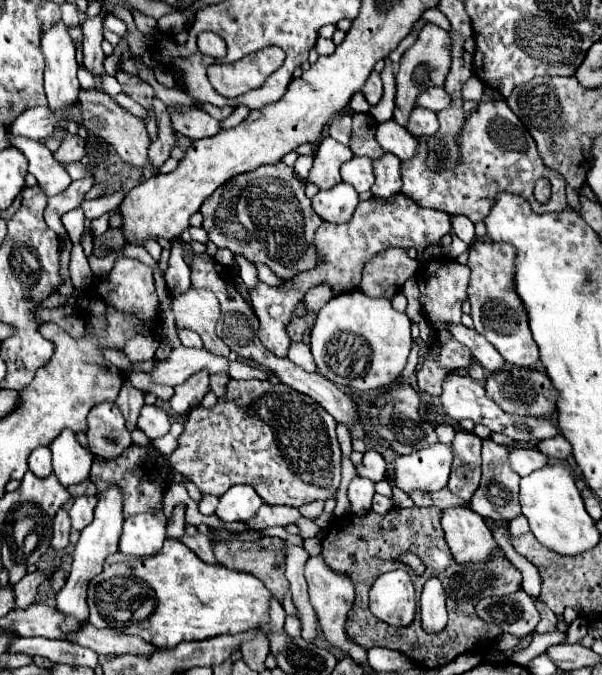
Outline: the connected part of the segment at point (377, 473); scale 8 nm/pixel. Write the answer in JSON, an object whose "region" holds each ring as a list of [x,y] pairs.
{"region":[[[365,451],[365,457],[361,465],[357,465],[357,473],[361,477],[367,477],[371,481],[383,481],[385,479],[385,461],[377,451]]]}

